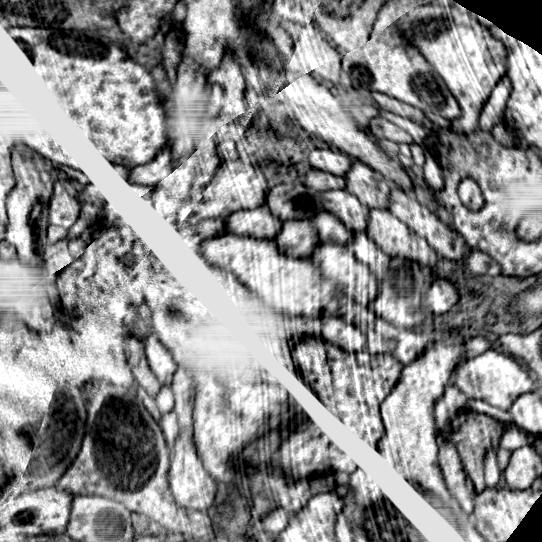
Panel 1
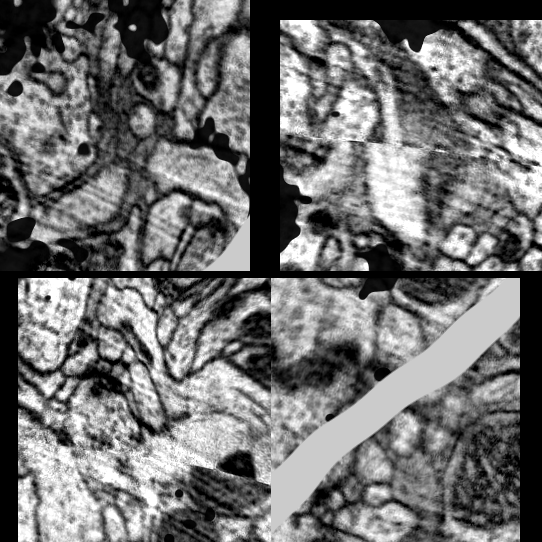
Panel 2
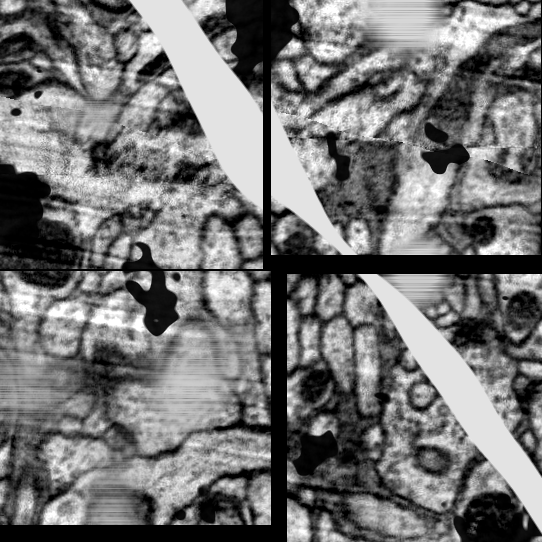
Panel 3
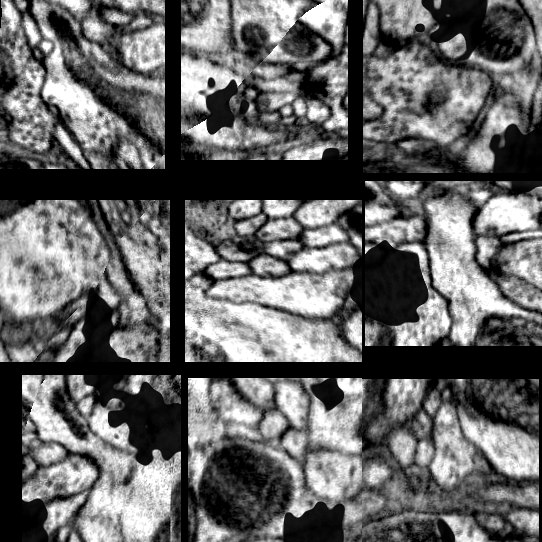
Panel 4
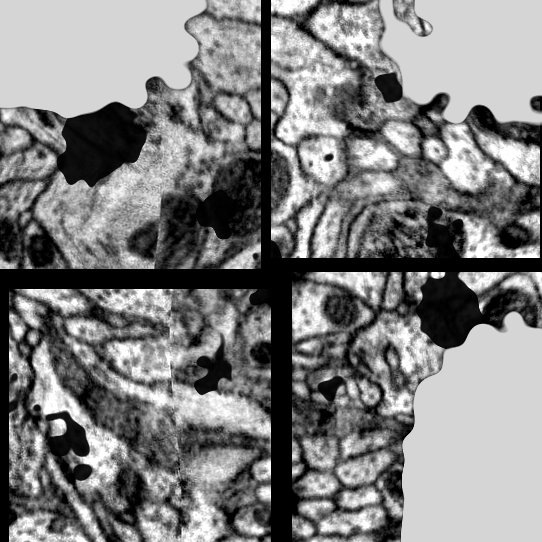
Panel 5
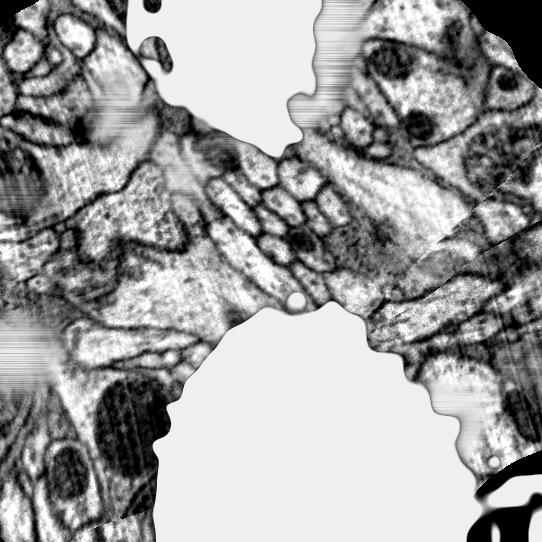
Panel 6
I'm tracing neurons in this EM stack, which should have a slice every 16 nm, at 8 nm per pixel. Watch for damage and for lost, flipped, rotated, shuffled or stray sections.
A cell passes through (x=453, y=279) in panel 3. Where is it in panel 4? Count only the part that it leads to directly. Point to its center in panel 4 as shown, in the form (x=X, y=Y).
(x=272, y=102)

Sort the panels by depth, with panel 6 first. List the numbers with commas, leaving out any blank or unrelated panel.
6, 1, 3, 4, 2, 5

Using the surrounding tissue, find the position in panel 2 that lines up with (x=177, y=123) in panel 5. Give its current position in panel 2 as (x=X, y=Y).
(x=132, y=470)

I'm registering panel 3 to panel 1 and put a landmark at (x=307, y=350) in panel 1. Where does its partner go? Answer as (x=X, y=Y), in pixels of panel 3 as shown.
(x=194, y=340)

